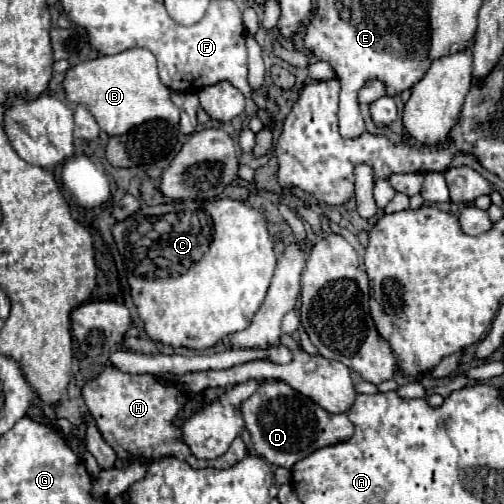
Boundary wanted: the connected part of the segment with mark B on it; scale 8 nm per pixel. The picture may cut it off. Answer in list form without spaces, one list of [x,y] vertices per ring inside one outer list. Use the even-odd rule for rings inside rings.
[[[131,48],[115,56],[99,56],[95,60],[79,62],[65,72],[63,88],[69,102],[87,104],[99,128],[109,136],[121,136],[155,118],[163,118],[173,124],[180,119],[179,108],[171,102],[171,90],[159,80],[155,56],[145,48]]]

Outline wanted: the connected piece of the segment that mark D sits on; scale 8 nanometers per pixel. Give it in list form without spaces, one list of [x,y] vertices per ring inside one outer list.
[[[263,380],[259,390],[241,404],[241,414],[257,454],[263,456],[269,464],[283,468],[291,468],[311,452],[347,440],[355,432],[355,426],[347,414],[325,412],[313,400],[301,396],[281,380]]]

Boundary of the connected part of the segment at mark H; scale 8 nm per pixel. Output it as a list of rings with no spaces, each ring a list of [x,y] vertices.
[[[107,366],[95,380],[89,380],[83,386],[83,398],[103,440],[107,440],[107,444],[111,444],[111,448],[123,460],[137,460],[141,464],[149,464],[165,456],[175,456],[179,460],[187,460],[191,468],[229,468],[243,460],[247,454],[243,438],[235,438],[235,442],[223,456],[215,460],[195,458],[181,438],[181,428],[177,428],[177,424],[173,422],[175,416],[185,408],[187,396],[179,392],[179,388],[167,384],[157,376],[131,376],[117,370],[115,366]]]

